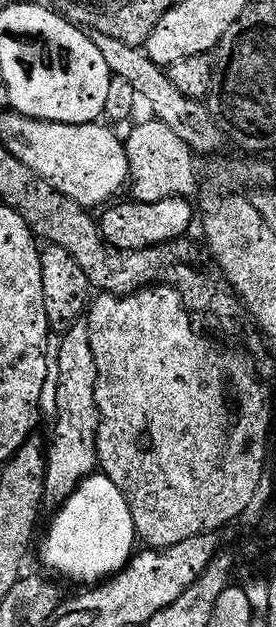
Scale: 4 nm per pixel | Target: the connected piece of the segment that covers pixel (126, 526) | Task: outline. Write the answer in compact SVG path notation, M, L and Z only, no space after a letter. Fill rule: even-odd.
M102 474L87 476L55 512L56 517L40 548L40 556L50 571L76 584L84 584L80 586L95 586L123 571L132 559L137 547L135 544L138 544L134 518L126 498L122 498L122 490L118 490L110 478ZM95 540L104 540L104 544L98 545L92 552L96 560L84 560L88 556L88 547ZM75 556L80 560L72 560Z

